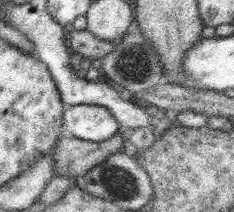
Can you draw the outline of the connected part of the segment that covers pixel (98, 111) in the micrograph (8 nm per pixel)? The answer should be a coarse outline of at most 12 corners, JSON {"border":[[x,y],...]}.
{"border":[[65,106],[65,134],[100,142],[120,132],[104,107]]}

